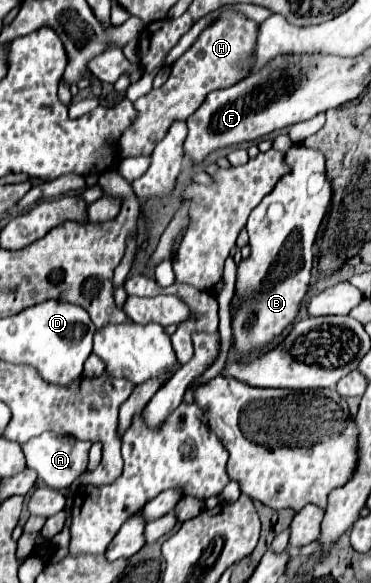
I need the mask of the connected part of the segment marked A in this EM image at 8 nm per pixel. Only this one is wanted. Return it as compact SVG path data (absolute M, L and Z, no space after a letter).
M43 433L31 441L27 441L23 447L25 463L29 469L37 471L39 479L51 487L51 489L65 489L71 487L71 483L87 471L87 455L91 445L83 441L73 441L73 437L61 437L59 433Z

